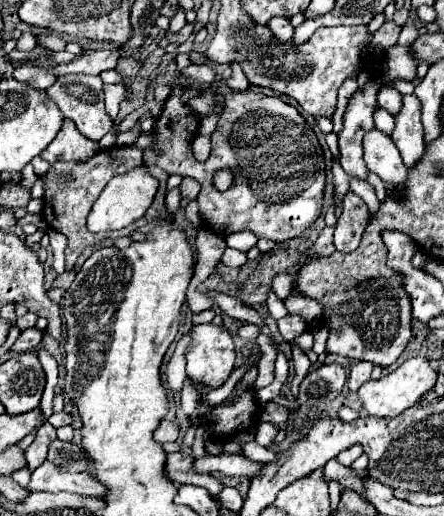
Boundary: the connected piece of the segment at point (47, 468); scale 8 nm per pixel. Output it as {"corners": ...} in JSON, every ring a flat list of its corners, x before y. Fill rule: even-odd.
{"corners":[[45,460,35,472,31,474,31,480,27,484,29,492,77,492,83,496,97,496,103,498,105,488,99,482,93,482,89,474,73,474,73,472,61,472,55,464]]}

